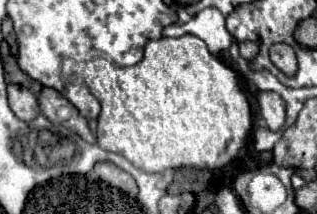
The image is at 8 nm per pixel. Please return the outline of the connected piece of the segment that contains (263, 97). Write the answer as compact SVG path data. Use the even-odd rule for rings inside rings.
M257 92L257 104L267 128L277 132L285 124L285 102L275 92Z

